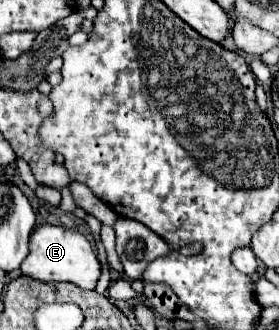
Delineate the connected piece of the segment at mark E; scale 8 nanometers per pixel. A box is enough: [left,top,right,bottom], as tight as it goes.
[21,224,101,290]

